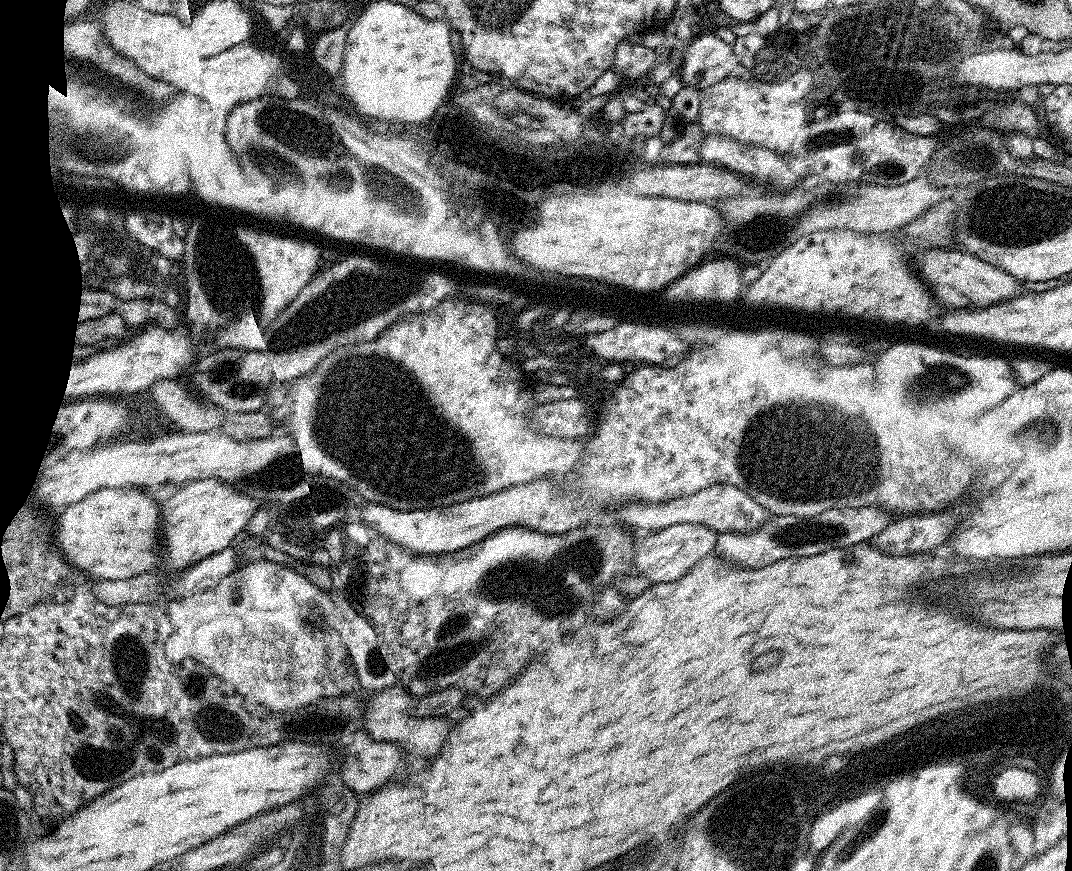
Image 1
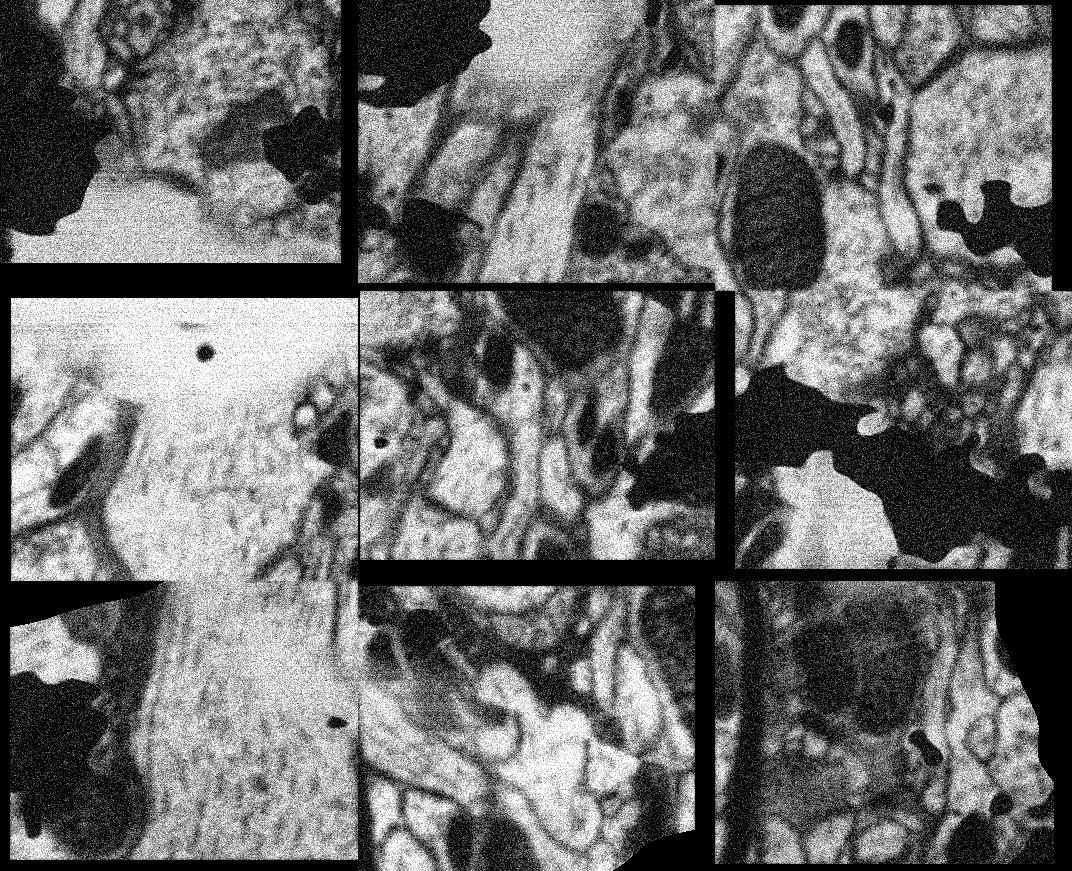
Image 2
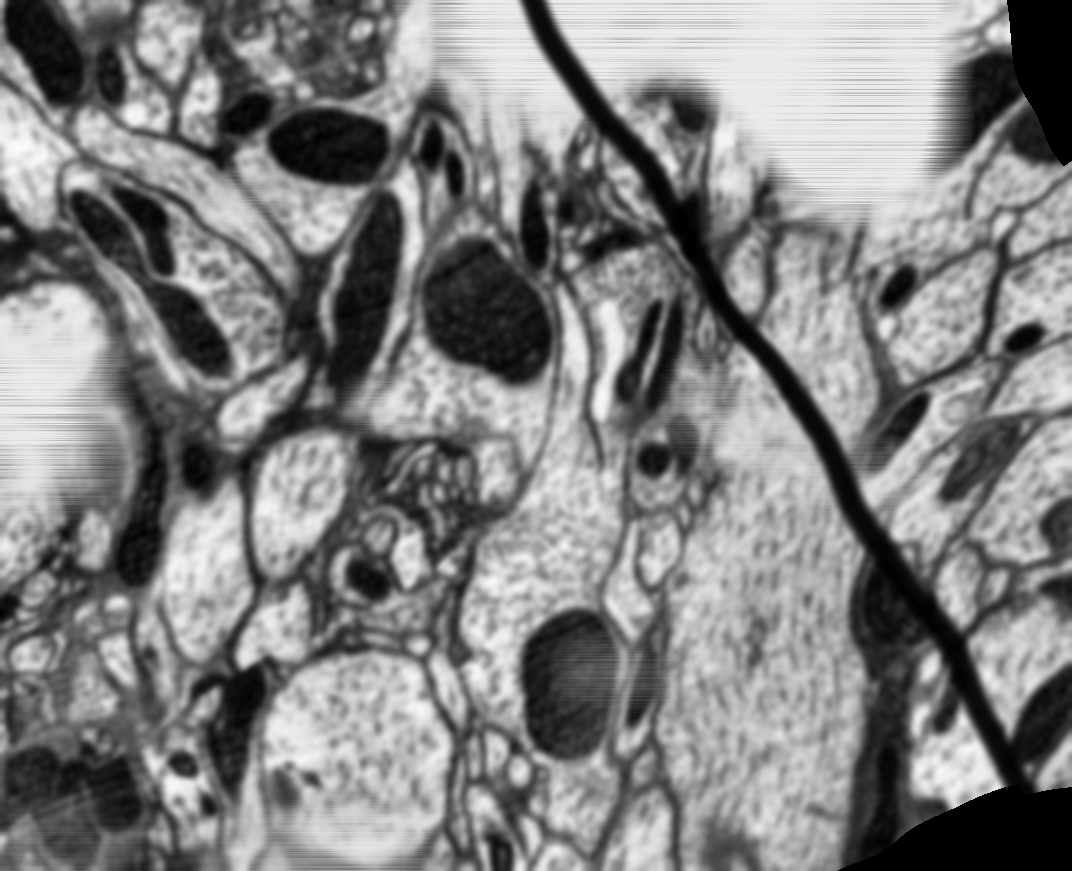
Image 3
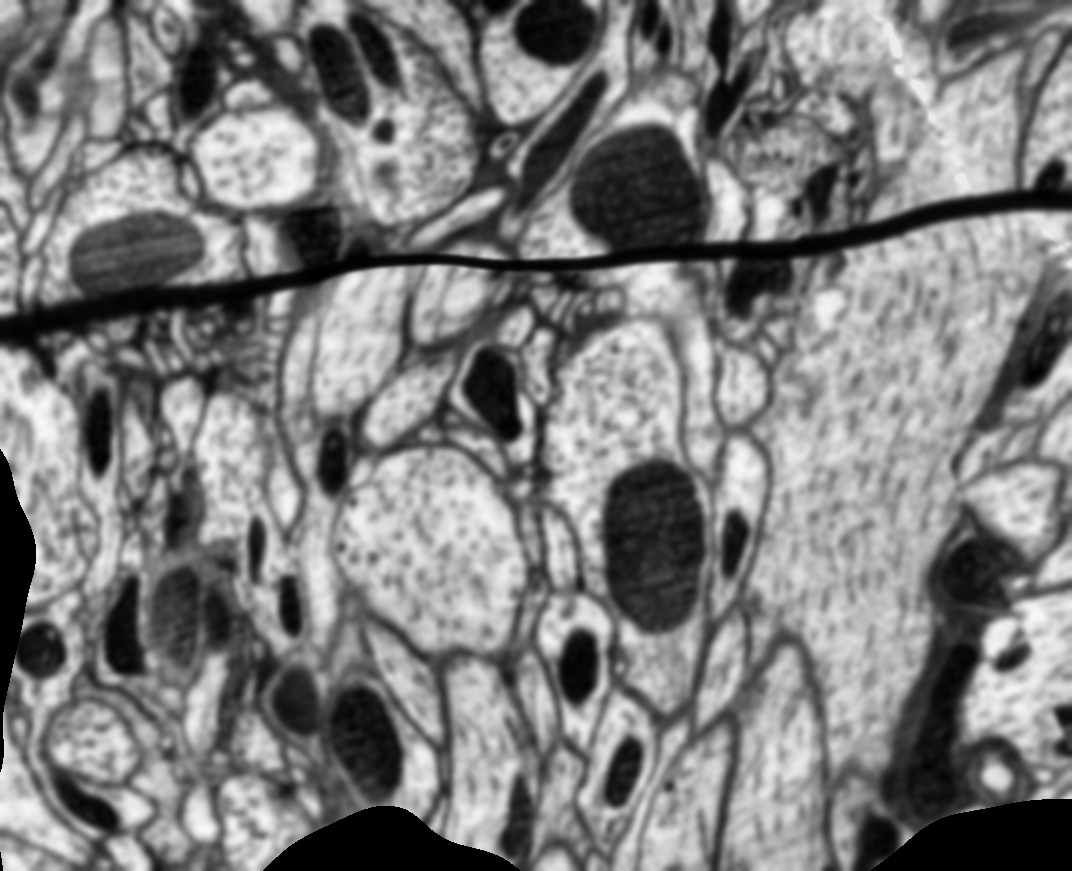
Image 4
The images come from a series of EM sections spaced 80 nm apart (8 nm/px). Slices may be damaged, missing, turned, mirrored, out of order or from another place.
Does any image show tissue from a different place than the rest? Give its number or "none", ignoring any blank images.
none

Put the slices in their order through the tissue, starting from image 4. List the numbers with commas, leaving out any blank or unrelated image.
4, 1, 3, 2

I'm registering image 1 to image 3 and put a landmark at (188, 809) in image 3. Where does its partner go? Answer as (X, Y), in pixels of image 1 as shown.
(904, 152)

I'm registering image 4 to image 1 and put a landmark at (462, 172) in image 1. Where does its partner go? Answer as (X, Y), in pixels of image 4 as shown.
(347, 236)

